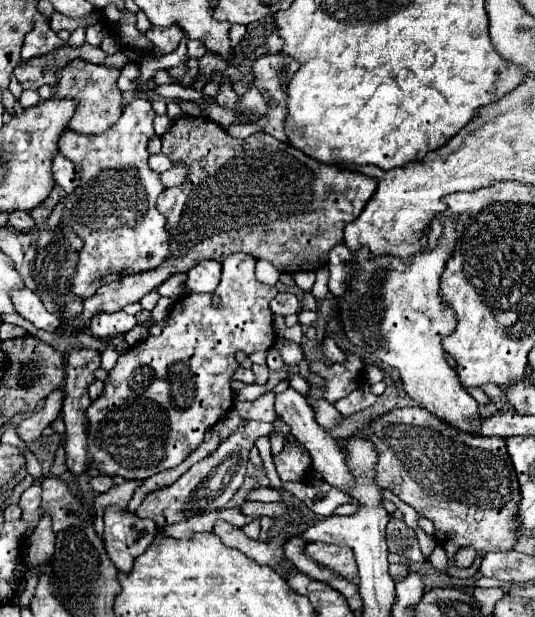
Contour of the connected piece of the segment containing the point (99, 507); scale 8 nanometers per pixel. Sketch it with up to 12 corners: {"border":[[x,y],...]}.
{"border":[[143,481],[113,485],[93,499],[95,531],[103,533],[103,509],[125,509]]}

